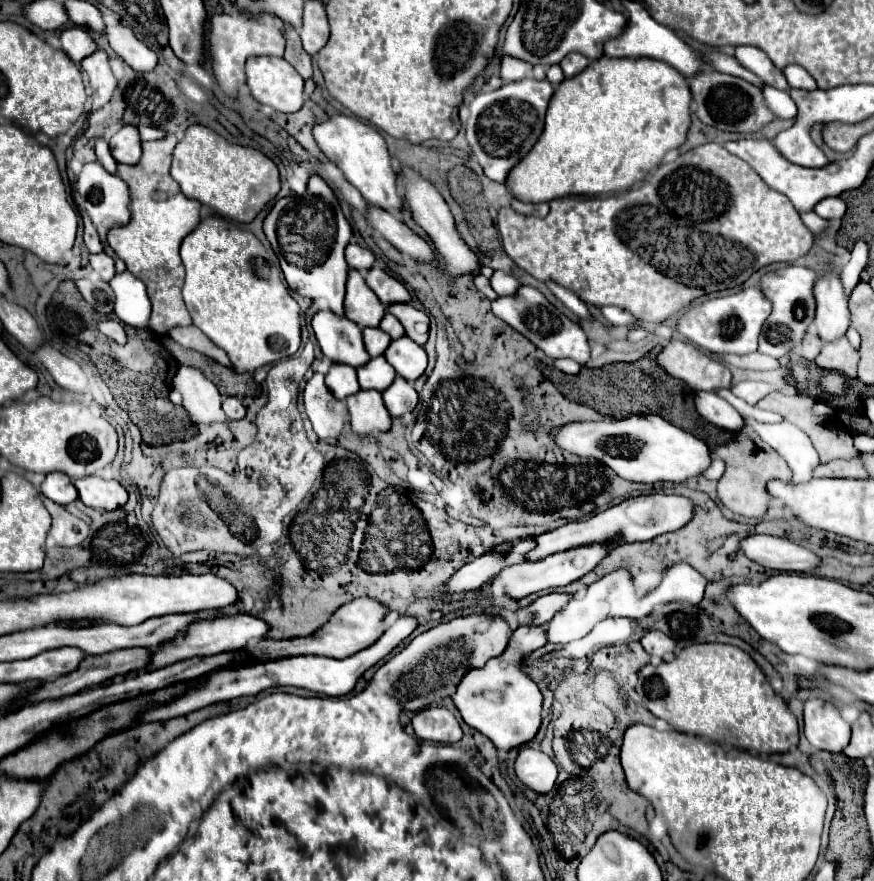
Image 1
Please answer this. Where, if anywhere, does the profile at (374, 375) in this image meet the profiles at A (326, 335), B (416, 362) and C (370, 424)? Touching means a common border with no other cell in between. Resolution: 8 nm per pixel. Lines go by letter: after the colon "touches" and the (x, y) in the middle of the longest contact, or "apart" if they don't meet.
A: touches (364, 364)
B: touches (389, 363)
C: touches (371, 389)

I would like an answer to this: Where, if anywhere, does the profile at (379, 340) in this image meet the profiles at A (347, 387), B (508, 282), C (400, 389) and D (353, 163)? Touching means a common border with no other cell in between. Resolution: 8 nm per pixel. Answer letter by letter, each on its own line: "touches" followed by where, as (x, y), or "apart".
A: apart
B: apart
C: apart
D: apart

